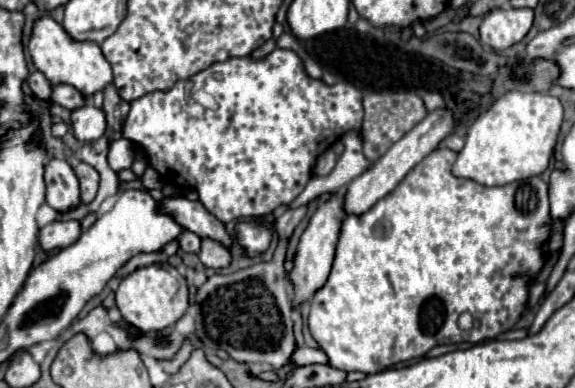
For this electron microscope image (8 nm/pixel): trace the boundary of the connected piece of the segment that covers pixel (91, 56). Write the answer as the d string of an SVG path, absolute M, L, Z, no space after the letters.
M40 17L34 21L32 35L28 41L28 53L32 57L32 63L38 71L42 71L52 83L68 83L80 89L86 97L92 97L98 89L102 89L106 83L112 81L112 69L106 61L104 53L100 51L98 43L92 41L76 41L64 31L60 23L56 23L52 17Z

